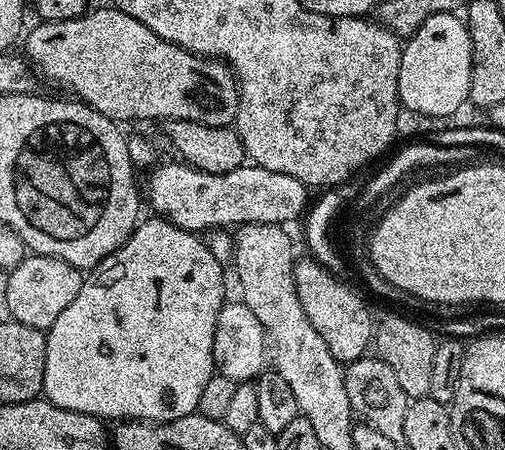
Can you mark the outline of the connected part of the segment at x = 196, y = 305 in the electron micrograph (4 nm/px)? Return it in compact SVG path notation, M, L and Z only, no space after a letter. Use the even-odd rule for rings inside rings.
M144 217L127 243L111 255L111 270L92 273L84 281L81 292L77 292L73 304L46 331L42 397L57 408L85 412L100 420L115 418L156 424L172 422L199 409L201 392L216 373L213 332L225 301L225 266L213 256L198 233L182 230L166 218L150 217Z

